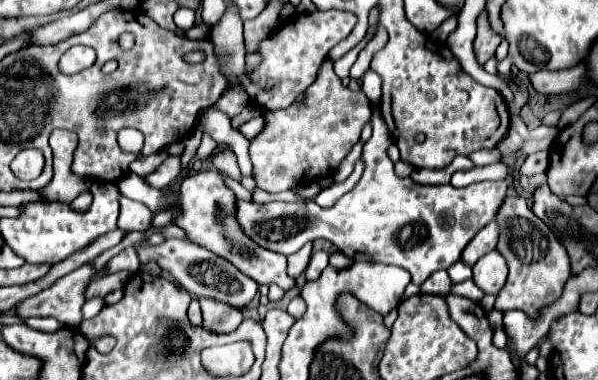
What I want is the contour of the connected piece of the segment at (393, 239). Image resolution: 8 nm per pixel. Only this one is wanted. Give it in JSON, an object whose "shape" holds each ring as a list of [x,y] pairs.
{"shape":[[[376,109],[370,119],[372,125],[372,137],[368,143],[364,143],[362,159],[366,161],[366,169],[362,179],[356,183],[352,191],[348,191],[328,209],[318,207],[314,201],[306,203],[282,203],[282,201],[272,201],[266,205],[258,205],[254,201],[244,201],[236,199],[236,221],[240,223],[242,231],[254,239],[260,247],[266,247],[270,251],[282,253],[282,255],[292,255],[296,253],[304,243],[314,241],[318,237],[328,239],[334,243],[344,255],[348,255],[354,261],[374,261],[374,263],[384,263],[384,265],[398,265],[406,269],[412,275],[412,283],[422,285],[434,271],[438,269],[448,269],[448,263],[456,263],[464,251],[464,247],[472,241],[472,237],[486,227],[490,221],[496,219],[496,211],[500,211],[506,193],[508,193],[508,183],[506,179],[500,181],[482,181],[468,185],[464,189],[456,189],[452,185],[418,185],[410,177],[402,179],[394,173],[394,163],[388,159],[386,149],[392,143],[392,135]]]}

